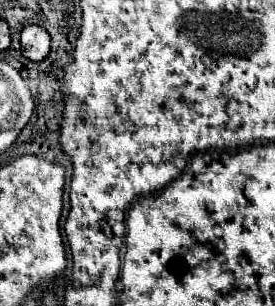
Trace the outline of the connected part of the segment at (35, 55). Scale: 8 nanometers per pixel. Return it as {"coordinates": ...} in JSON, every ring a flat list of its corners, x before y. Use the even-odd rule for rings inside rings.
{"coordinates":[[25,26,21,30,21,52,25,58,33,62,41,62,47,58,51,48,51,36,41,26]]}

